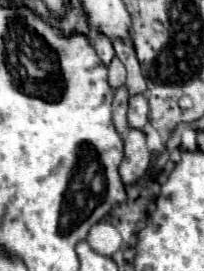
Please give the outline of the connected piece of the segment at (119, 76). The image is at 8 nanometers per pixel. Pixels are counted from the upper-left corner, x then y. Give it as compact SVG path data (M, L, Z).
M118 57L112 59L112 63L108 65L108 81L110 85L116 89L116 87L122 87L124 81L126 81L126 69L122 65L122 61Z

